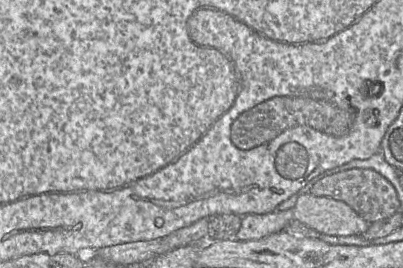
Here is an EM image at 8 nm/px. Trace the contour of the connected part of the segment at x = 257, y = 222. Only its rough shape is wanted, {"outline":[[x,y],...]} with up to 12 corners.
{"outline":[[293,210],[241,216],[240,241],[283,231]]}

